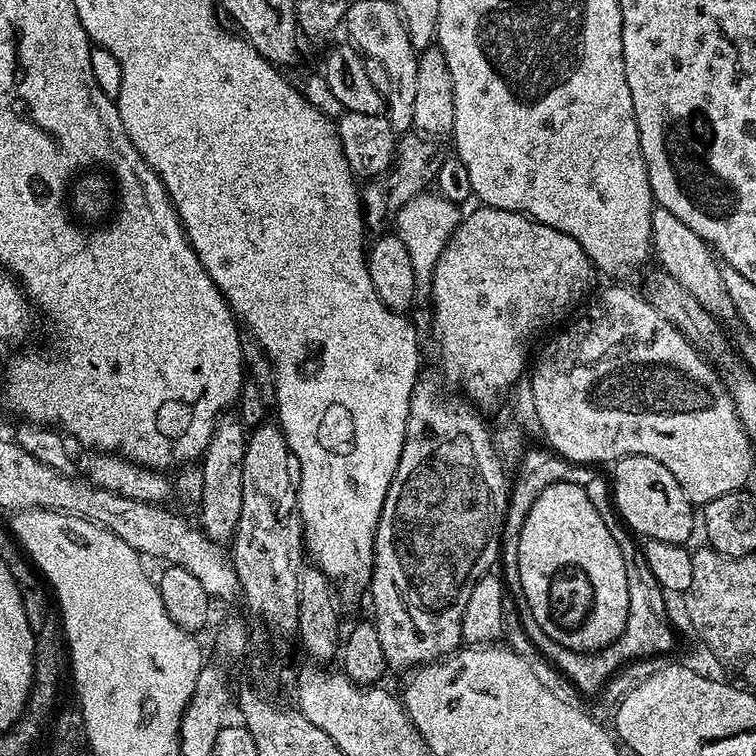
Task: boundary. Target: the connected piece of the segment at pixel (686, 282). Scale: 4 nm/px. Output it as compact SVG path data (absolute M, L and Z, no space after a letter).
M659 206L652 209L652 250L655 259L660 259L659 267L682 282L682 286L686 286L686 290L690 290L690 294L702 302L706 311L721 322L736 320L734 302L730 302L730 294L726 294L726 286L722 286L720 264L713 249L702 238L698 238L698 234L694 234L694 230L690 230L682 218L674 218L670 210Z

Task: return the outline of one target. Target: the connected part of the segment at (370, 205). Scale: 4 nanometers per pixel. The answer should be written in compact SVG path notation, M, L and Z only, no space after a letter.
M413 130L399 137L395 145L395 160L384 175L369 179L362 188L362 207L365 225L380 224L384 219L395 217L401 206L414 194L427 191L436 179L437 170L441 168L446 155L435 139L427 138Z

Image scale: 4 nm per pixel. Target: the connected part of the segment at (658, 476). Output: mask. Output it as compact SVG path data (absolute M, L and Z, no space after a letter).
M621 456L615 464L614 505L619 519L637 537L687 545L692 536L694 505L686 498L682 486L678 486L678 478L662 462L654 462L654 458Z

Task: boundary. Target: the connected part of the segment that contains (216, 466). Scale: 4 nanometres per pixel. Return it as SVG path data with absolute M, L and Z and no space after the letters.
M224 414L217 419L216 427L202 457L203 487L199 527L215 544L224 546L236 535L238 518L242 514L242 458L246 454L249 433L243 422L235 415Z

